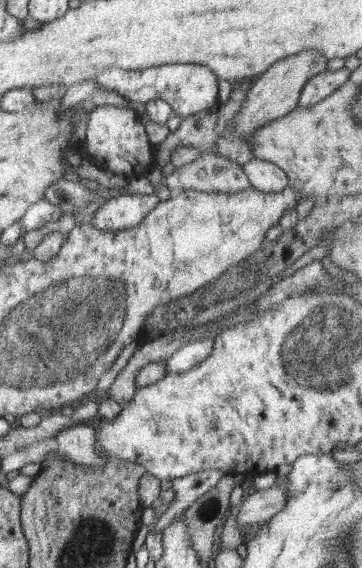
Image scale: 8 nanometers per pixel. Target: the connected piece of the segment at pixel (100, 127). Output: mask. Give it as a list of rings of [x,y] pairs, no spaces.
[[[96,106],[88,115],[86,138],[83,142],[86,159],[93,165],[127,177],[138,175],[138,168],[148,174],[155,167],[152,158],[153,145],[149,141],[145,126],[136,111],[127,107]]]

